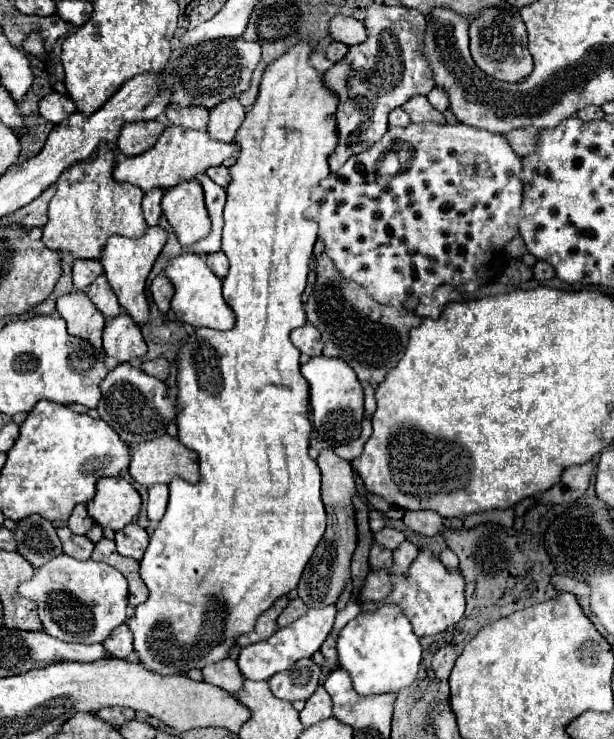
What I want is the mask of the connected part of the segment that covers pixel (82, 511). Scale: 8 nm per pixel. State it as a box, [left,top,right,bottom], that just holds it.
[68,503,94,535]

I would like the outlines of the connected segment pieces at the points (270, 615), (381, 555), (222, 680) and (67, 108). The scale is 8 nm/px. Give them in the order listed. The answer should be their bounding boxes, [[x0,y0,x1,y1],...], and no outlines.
[[236,595,288,647],[370,543,392,573],[202,657,244,693],[40,93,76,123]]

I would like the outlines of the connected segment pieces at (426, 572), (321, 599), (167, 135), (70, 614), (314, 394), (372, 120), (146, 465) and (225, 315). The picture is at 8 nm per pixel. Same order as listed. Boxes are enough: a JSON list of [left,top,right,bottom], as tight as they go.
[[380,551,464,637],[298,449,356,607],[114,125,238,191],[18,555,128,643],[302,357,364,447],[322,3,434,173],[130,435,198,487],[164,253,234,329]]

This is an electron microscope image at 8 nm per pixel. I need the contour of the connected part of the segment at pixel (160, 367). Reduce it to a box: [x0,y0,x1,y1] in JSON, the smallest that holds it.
[140,357,170,381]

